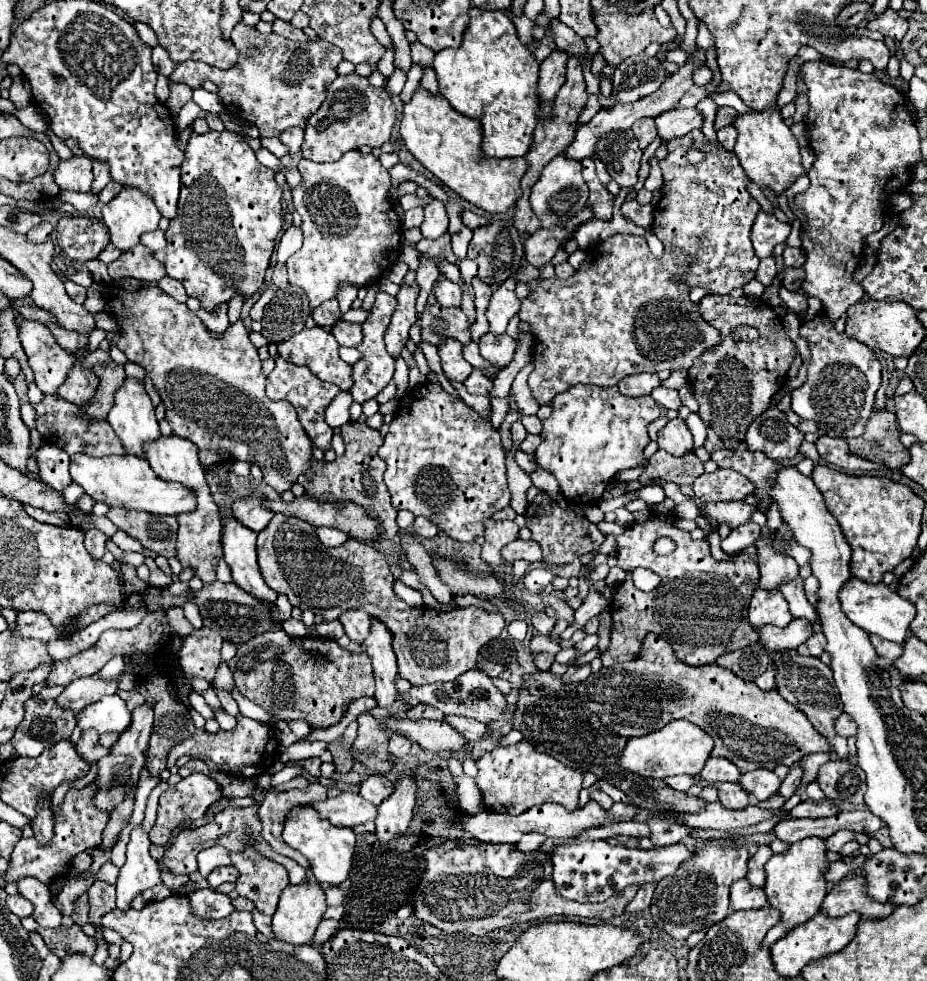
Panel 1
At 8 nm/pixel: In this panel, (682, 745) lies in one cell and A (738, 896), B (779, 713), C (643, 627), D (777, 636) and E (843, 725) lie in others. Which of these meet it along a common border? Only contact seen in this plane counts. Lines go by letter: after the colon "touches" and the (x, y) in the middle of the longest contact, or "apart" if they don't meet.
A: apart
B: touches (682, 719)
C: apart
D: apart
E: apart

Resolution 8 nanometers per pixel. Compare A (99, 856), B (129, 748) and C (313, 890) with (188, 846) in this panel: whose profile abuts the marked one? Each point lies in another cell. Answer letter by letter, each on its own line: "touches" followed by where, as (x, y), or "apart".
A: apart
B: apart
C: touches (297, 884)

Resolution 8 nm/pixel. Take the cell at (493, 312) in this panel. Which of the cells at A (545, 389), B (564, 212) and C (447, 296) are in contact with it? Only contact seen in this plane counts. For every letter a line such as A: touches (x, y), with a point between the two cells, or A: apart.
A: touches (519, 307)
B: apart
C: apart

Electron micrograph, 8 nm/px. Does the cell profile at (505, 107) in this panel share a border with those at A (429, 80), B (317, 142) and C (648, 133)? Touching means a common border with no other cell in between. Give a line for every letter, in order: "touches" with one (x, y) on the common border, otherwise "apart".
A: touches (436, 78)
B: apart
C: apart

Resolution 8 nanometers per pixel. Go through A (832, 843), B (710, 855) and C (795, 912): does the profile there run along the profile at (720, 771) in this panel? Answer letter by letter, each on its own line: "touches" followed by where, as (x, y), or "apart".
A: apart
B: apart
C: apart

